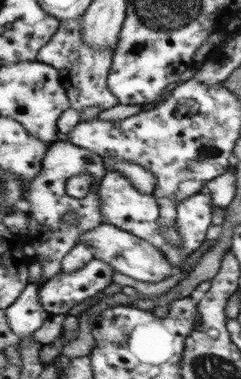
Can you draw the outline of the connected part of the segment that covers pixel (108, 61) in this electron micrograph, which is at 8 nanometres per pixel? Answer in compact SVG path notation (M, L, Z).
M83 16L78 19L59 21L59 29L52 35L52 38L38 51L36 61L49 64L59 72L60 82L68 95L70 107L82 111L88 106L100 106L105 111L119 104L119 100L110 92L107 87L107 76L112 64L113 52L110 49L95 49L87 45L81 39L81 22Z

